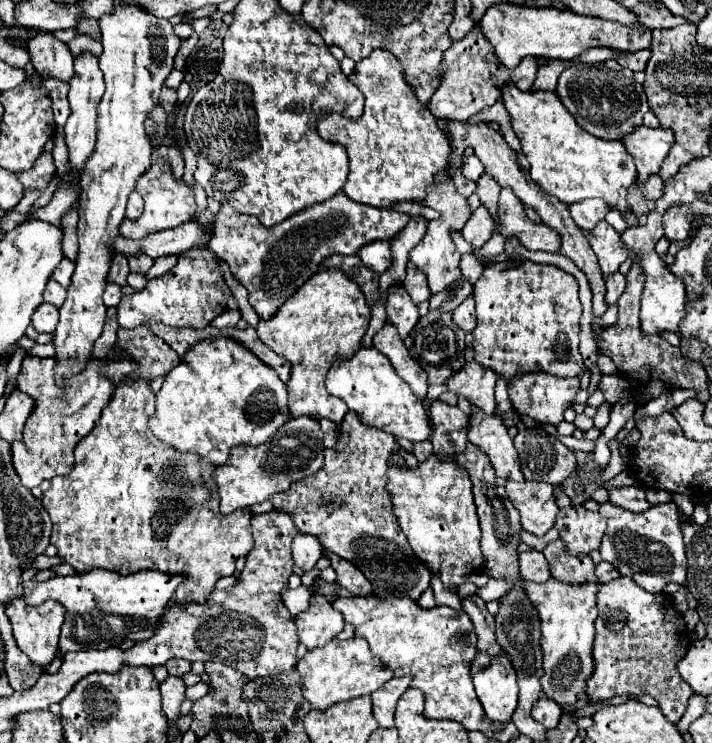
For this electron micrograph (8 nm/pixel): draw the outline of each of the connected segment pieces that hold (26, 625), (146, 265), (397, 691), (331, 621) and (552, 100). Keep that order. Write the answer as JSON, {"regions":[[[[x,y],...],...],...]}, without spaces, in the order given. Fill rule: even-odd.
{"regions":[[[[16,599],[8,605],[6,615],[14,629],[16,645],[30,657],[30,661],[42,669],[46,669],[52,659],[58,655],[58,635],[64,621],[64,607],[56,601],[44,601],[40,607],[28,607],[24,599]]],[[[134,253],[132,257],[128,257],[128,263],[130,263],[130,271],[132,273],[142,273],[146,275],[148,269],[154,265],[154,259],[144,255],[144,253]]],[[[394,677],[392,681],[384,683],[376,693],[372,693],[372,707],[374,717],[380,727],[394,727],[394,711],[400,695],[410,687],[410,677]]],[[[314,593],[308,611],[296,615],[298,637],[308,649],[318,649],[332,641],[344,627],[342,613],[336,611],[324,595]]],[[[508,83],[502,87],[502,101],[530,163],[530,177],[548,195],[558,197],[566,205],[598,197],[604,199],[612,211],[620,211],[624,217],[630,213],[626,193],[636,181],[636,165],[620,141],[604,141],[580,129],[552,91],[524,93],[516,85]]]]}

